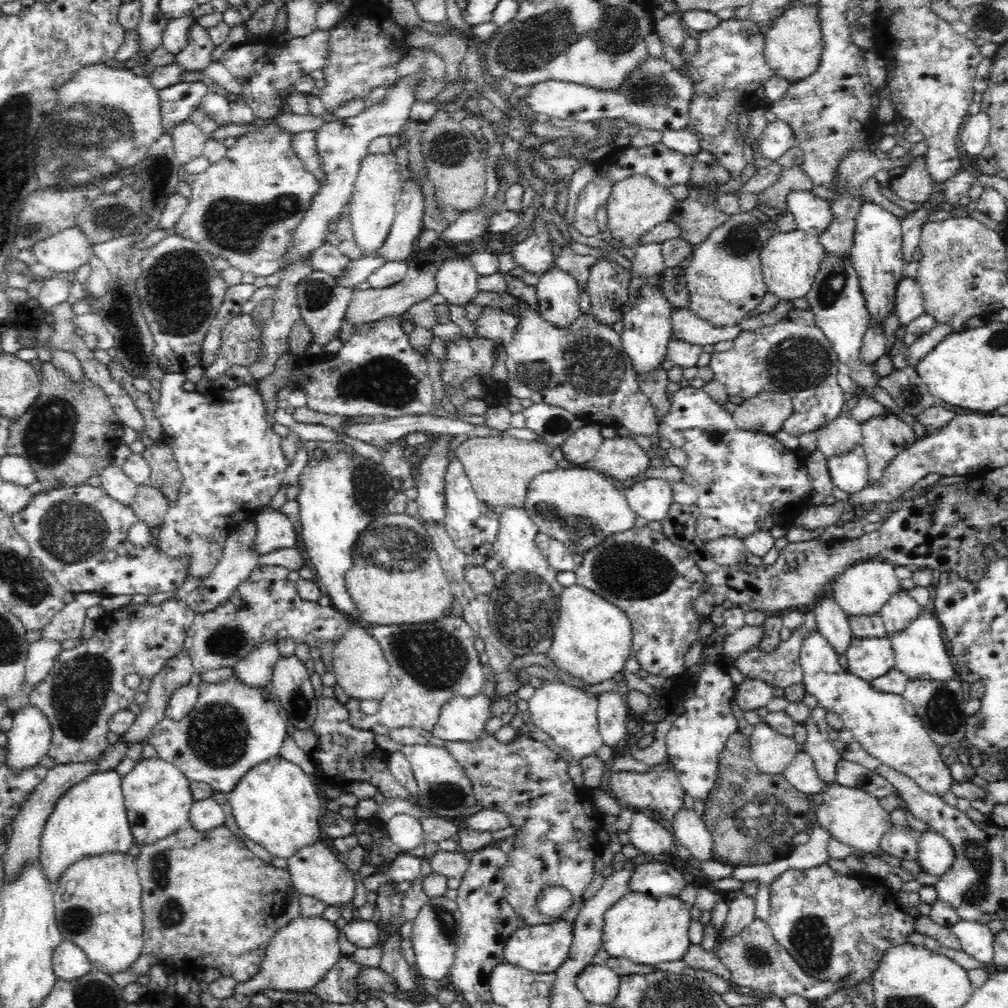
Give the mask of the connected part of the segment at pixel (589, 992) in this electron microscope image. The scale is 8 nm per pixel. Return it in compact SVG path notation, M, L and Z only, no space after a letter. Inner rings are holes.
M588 964L576 976L576 987L589 1004L610 1005L620 988L620 978L608 965Z

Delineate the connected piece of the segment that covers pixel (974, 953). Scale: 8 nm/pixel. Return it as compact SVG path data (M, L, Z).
M960 919L951 926L951 929L960 939L960 945L965 954L980 962L993 961L994 932L988 925L978 921Z

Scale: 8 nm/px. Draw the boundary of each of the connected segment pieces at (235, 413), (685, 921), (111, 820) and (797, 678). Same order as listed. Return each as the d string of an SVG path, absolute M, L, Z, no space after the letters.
M165 371L161 378L159 401L154 409L154 415L162 425L163 434L160 440L172 447L183 475L178 498L170 502L157 537L159 549L166 556L187 556L187 575L195 576L201 582L210 576L225 547L228 532L216 532L216 528L230 530L235 526L232 516L240 510L246 512L264 506L270 507L272 498L280 490L288 462L282 451L282 438L272 430L271 424L266 420L266 407L259 389L248 384L230 390L214 386L200 394L196 390L184 390L182 384L185 380L182 373Z
M628 891L604 914L602 946L610 957L624 957L638 964L662 964L683 960L690 949L689 928L692 924L691 906L678 895L651 897Z
M116 770L96 772L60 796L42 828L37 858L50 884L57 882L70 864L84 856L98 856L106 852L128 854L134 846L135 838L126 813L121 780L122 776Z
M812 611L803 614L803 621L798 628L795 628L787 640L781 640L773 652L764 653L758 645L754 645L746 652L743 652L732 662L732 667L740 671L744 679L764 680L766 684L773 688L786 689L792 684L803 684L803 669L799 661L799 654L803 645L803 640L810 636L811 632L817 630L817 624Z

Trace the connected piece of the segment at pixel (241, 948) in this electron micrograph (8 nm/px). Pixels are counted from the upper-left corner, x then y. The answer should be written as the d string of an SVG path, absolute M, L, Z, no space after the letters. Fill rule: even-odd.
M226 825L213 828L208 832L200 832L191 826L182 828L178 832L164 839L156 840L152 844L146 844L141 847L140 853L135 857L135 863L139 881L142 885L141 905L143 912L143 933L144 944L142 953L151 954L156 957L157 964L167 966L169 969L175 970L180 962L188 962L188 966L192 966L192 962L196 962L196 966L212 966L218 969L224 976L232 976L238 983L246 982L260 970L261 964L265 958L265 951L268 943L279 929L274 920L280 916L284 910L288 900L288 886L291 884L290 873L284 869L276 868L274 865L267 865L252 853L244 844L244 841L238 839Z

